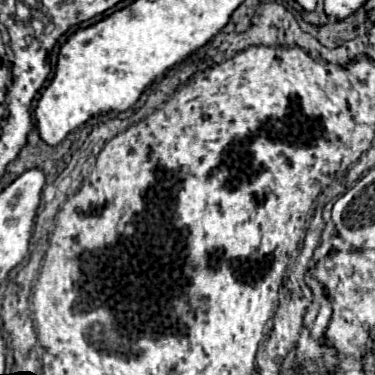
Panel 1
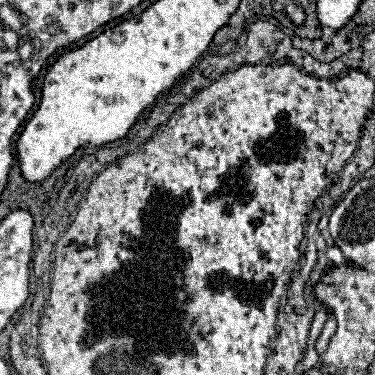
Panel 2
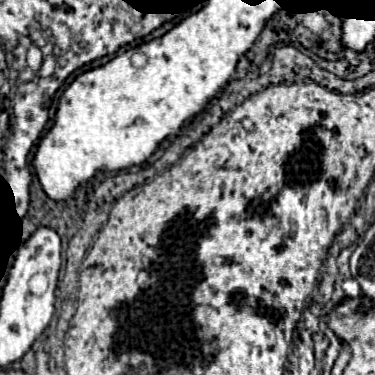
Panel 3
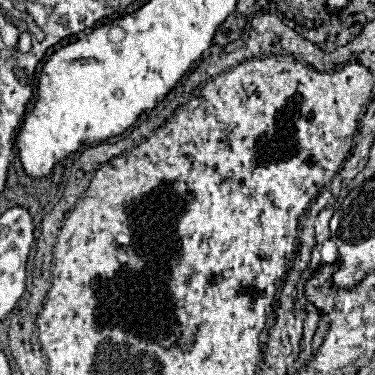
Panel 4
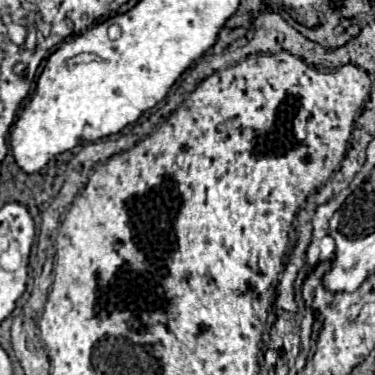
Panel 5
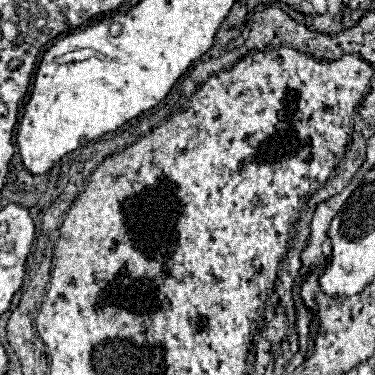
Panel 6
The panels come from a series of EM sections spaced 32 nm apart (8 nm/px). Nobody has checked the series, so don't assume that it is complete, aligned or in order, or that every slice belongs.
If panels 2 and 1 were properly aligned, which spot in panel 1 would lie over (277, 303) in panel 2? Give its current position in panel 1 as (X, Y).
(273, 284)

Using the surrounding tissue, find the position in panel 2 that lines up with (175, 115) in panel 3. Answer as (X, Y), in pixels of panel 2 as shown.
(150, 90)

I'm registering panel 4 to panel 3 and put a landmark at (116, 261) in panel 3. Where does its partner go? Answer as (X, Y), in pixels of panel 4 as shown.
(94, 235)

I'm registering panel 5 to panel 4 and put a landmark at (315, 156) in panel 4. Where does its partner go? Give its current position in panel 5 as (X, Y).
(313, 155)

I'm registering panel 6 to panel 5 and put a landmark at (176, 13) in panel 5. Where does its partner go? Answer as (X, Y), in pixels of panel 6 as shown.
(178, 14)

